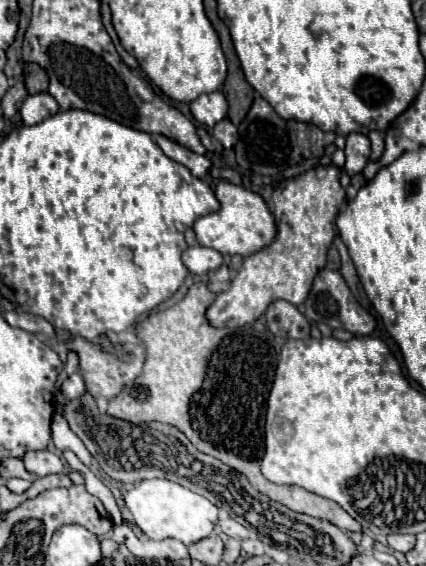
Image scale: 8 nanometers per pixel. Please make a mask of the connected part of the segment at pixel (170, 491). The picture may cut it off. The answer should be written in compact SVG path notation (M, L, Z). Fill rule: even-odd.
M142 480L132 490L124 494L124 502L128 510L132 512L134 522L140 526L140 530L150 540L164 540L164 538L176 538L184 542L186 546L206 538L216 522L218 522L218 508L206 500L204 496L176 484L170 480Z

